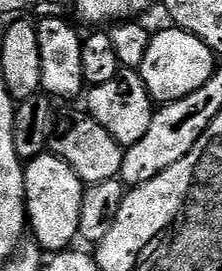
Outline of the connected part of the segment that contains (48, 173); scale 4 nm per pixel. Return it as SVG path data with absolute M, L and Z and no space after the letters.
M44 153L30 160L25 167L25 201L29 235L47 253L68 250L79 239L81 201L85 184L61 161L61 157Z

